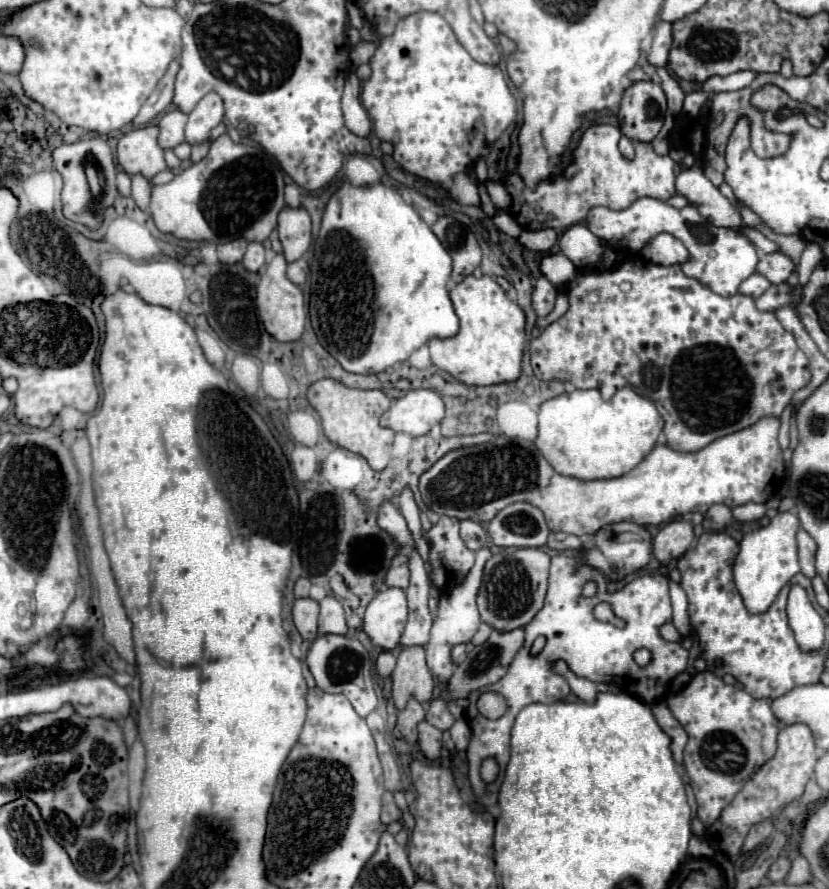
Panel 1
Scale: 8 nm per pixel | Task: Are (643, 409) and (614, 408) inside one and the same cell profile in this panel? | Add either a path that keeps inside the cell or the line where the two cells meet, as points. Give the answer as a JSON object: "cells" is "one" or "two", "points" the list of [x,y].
{"cells":"one","points":[[629,410]]}

